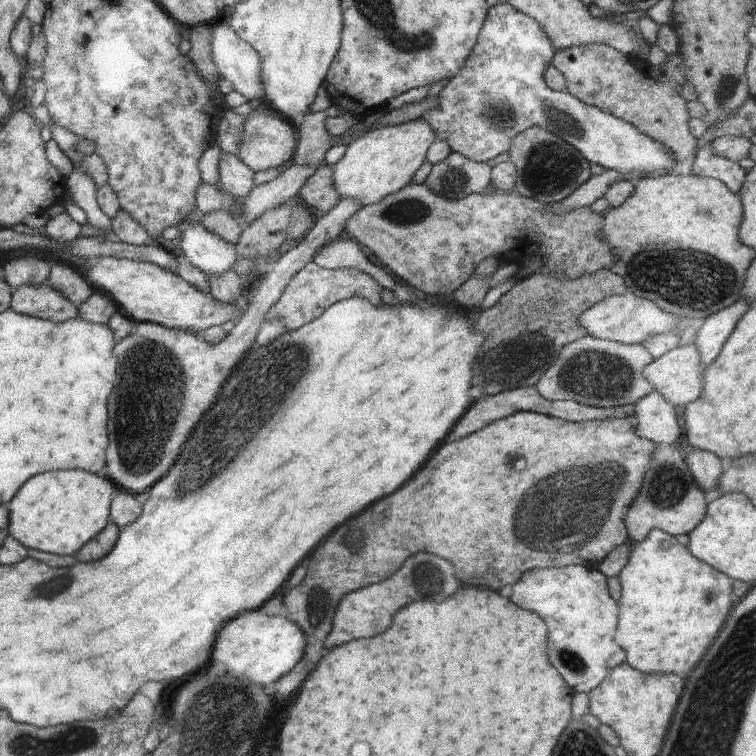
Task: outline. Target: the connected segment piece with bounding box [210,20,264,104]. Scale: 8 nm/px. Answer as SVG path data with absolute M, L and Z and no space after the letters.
M226 20L211 27L213 30L210 50L212 50L212 61L220 78L228 80L246 100L258 104L261 102L264 84L262 84L262 59L261 56L258 56L257 49L242 40L242 37L234 32Z

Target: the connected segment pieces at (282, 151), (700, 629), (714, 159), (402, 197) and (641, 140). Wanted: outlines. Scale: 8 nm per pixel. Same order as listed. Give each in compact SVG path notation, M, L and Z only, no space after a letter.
M256 108L246 116L243 124L242 140L240 140L240 147L236 156L246 164L253 173L268 171L269 168L282 166L286 160L292 158L294 146L296 146L296 138L294 138L294 128L292 128L290 122L282 120L280 116L260 114Z
M653 529L642 542L632 543L630 558L619 574L622 584L622 624L618 624L618 644L626 652L628 664L645 673L664 672L678 676L692 676L694 666L702 660L702 652L708 650L712 640L724 628L734 610L734 578L712 568L706 562L690 554L674 535Z
M712 143L702 146L692 161L692 175L720 180L722 184L726 184L730 192L738 193L745 184L746 172L737 162L718 156L712 148Z
M412 184L402 188L400 192L394 192L390 196L386 196L384 200L380 200L378 204L371 204L366 206L361 206L354 212L352 218L348 218L346 226L344 226L344 232L347 232L350 239L356 241L359 244L368 246L370 250L380 259L384 268L388 272L394 272L396 276L400 276L404 282L408 282L410 286L416 286L418 290L422 292L428 292L430 296L432 294L446 294L446 292L454 292L456 288L462 286L464 280L468 280L473 276L472 272L476 270L482 260L488 258L489 256L496 256L502 260L502 262L511 261L516 263L518 266L518 271L513 276L514 280L519 281L520 278L516 277L517 274L522 269L522 266L529 264L532 257L541 257L542 265L538 268L536 274L541 275L542 272L558 272L558 276L568 276L570 280L578 280L583 274L594 274L598 270L608 270L614 262L616 262L616 256L612 252L612 246L600 238L600 232L604 228L604 213L598 214L595 210L592 210L590 206L584 206L582 208L568 208L562 212L562 208L558 208L558 212L554 212L550 208L550 203L542 204L538 200L532 200L522 196L520 193L507 193L502 191L497 191L494 194L470 194L466 198L460 198L460 200L446 200L445 197L438 196L436 192L432 192L428 186L425 184Z
M507 5L490 7L488 18L482 28L482 40L478 40L478 52L474 52L470 60L466 59L462 72L449 79L439 90L438 106L422 112L418 120L430 124L430 128L437 136L436 140L446 140L452 152L467 156L468 160L474 162L482 160L486 163L502 152L509 152L513 139L527 128L540 126L554 134L558 133L562 140L574 145L586 160L600 164L605 169L610 168L620 174L628 174L633 170L638 170L642 174L668 173L675 166L675 162L672 162L672 156L664 148L664 144L648 138L625 120L578 100L578 97L565 90L555 91L546 86L545 70L551 65L556 51L550 37L546 36L537 20Z

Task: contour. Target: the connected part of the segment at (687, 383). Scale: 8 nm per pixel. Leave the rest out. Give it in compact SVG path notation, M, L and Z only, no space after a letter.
M694 344L673 348L645 367L646 380L674 407L686 406L702 396L704 375L701 353Z

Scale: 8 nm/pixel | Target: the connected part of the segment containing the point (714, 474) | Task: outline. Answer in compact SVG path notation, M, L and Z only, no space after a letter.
M694 449L688 454L687 461L698 488L711 492L713 496L717 495L718 480L725 467L723 460L711 452Z

